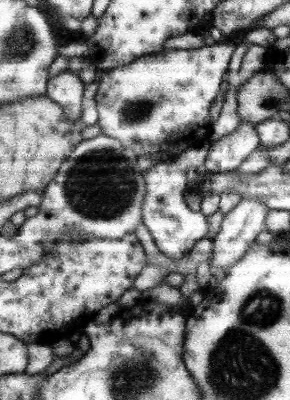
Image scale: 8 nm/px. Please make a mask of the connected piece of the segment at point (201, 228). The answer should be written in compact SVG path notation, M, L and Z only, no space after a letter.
M211 141L202 143L198 147L190 147L180 157L172 162L156 164L144 171L147 194L144 197L143 223L151 232L157 247L162 254L178 260L186 256L198 240L202 240L208 233L208 221L200 210L192 210L185 202L185 193L189 189L186 181L186 172L192 168L203 165L210 148Z

